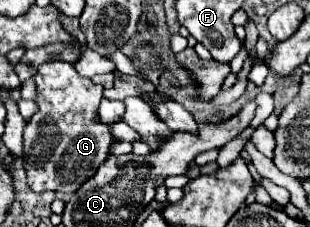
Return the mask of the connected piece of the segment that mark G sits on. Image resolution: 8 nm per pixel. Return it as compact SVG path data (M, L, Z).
M63 61L40 65L34 81L39 111L27 121L23 131L23 167L27 171L27 183L35 193L47 189L75 193L75 189L93 177L95 169L109 157L109 145L113 143L109 125L97 121L103 87L77 75L74 66Z

